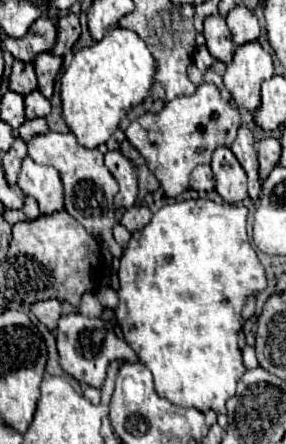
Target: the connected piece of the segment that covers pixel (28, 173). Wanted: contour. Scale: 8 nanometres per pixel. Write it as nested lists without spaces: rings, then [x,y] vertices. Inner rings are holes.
[[[26,156],[18,174],[18,186],[24,194],[36,198],[42,214],[52,214],[64,208],[62,182],[58,170],[52,166],[36,164],[30,156]]]

